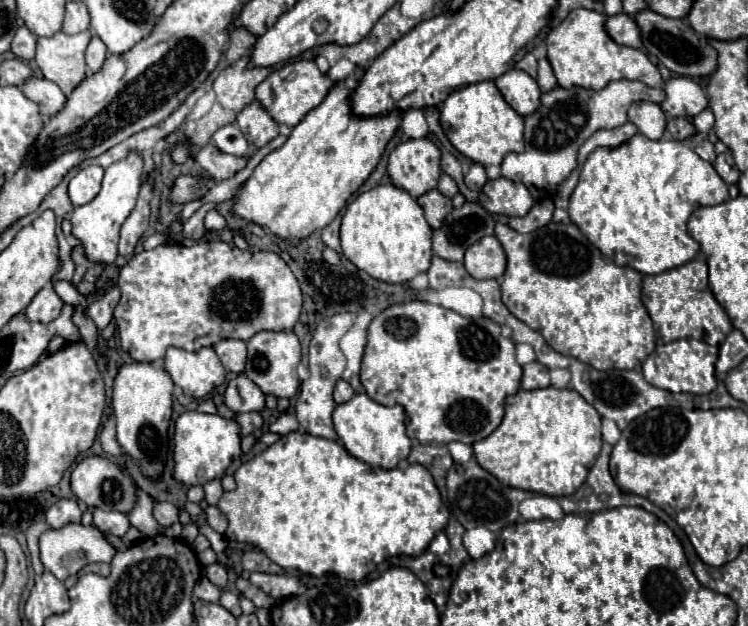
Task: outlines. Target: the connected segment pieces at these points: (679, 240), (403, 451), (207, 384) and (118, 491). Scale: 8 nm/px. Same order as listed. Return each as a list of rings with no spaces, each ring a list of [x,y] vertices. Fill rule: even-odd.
[[[637,133],[615,149],[599,147],[589,155],[569,199],[569,217],[613,263],[633,267],[643,275],[657,275],[691,261],[699,253],[699,243],[687,235],[687,219],[695,207],[699,207],[703,195],[715,195],[715,205],[729,199],[727,183],[717,175],[709,161],[703,161],[681,141],[653,141]]]
[[[357,393],[349,401],[339,403],[333,411],[335,431],[343,447],[357,459],[383,469],[393,469],[411,451],[411,439],[405,435],[405,409],[401,405],[381,405],[367,393]]]
[[[169,347],[165,353],[165,371],[185,395],[201,399],[225,381],[225,367],[211,347],[183,351]]]
[[[91,455],[79,461],[71,473],[71,489],[77,495],[77,499],[85,501],[89,507],[99,507],[105,511],[121,511],[129,513],[129,509],[135,505],[135,487],[129,481],[129,477],[123,475],[123,471],[109,459]]]

